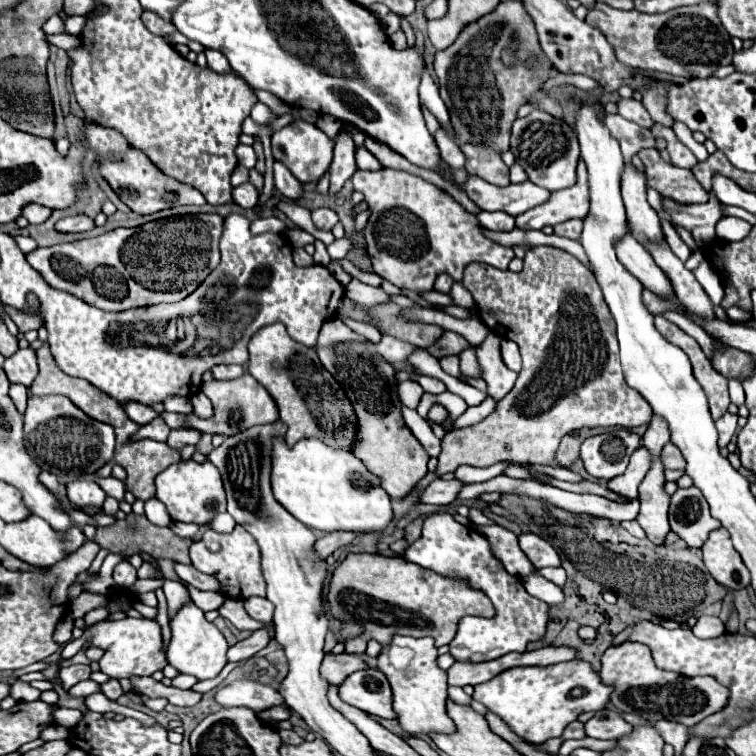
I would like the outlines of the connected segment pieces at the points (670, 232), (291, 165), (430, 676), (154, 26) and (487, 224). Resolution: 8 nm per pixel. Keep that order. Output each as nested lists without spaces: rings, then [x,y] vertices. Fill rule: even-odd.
[[[662,220],[662,228],[664,228],[664,236],[666,236],[666,242],[668,242],[670,250],[672,250],[672,252],[682,260],[682,262],[686,262],[686,260],[690,258],[692,250],[686,246],[686,242],[678,236],[676,228],[674,228],[668,220]]]
[[[292,108],[294,120],[284,126],[282,130],[272,134],[272,154],[276,160],[284,162],[288,170],[300,180],[300,182],[314,182],[320,180],[320,176],[328,170],[332,162],[332,150],[334,150],[334,140],[328,138],[316,124],[302,120],[298,108]]]
[[[394,636],[394,640],[392,640],[392,644],[388,644],[388,646],[384,646],[382,648],[382,652],[380,652],[380,656],[378,656],[378,670],[382,670],[384,674],[386,674],[386,678],[388,678],[388,682],[390,682],[390,686],[392,686],[392,694],[394,694],[394,712],[396,712],[396,720],[398,720],[398,724],[400,724],[400,728],[408,734],[408,736],[430,736],[430,734],[454,734],[456,732],[456,724],[454,724],[454,720],[448,716],[448,712],[446,712],[446,702],[448,702],[448,694],[446,694],[446,672],[444,670],[440,670],[438,668],[438,664],[436,664],[436,658],[438,658],[438,650],[436,650],[436,646],[434,646],[434,640],[432,638],[408,638],[408,636]],[[394,640],[398,640],[398,642],[402,642],[400,646],[402,646],[402,650],[398,652],[394,652]]]
[[[143,11],[141,18],[148,30],[152,30],[156,36],[170,34],[170,32],[174,34],[174,32],[176,32],[176,28],[174,28],[172,24],[164,24],[164,22],[160,20],[160,16],[156,16],[156,14],[152,14],[150,11]]]
[[[480,212],[476,214],[480,224],[488,230],[496,230],[496,232],[510,232],[514,228],[514,218],[508,216],[506,212]]]

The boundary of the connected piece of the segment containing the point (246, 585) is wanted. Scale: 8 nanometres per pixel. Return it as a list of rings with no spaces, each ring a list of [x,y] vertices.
[[[236,524],[236,528],[230,534],[222,534],[208,528],[200,540],[192,542],[190,558],[200,572],[216,576],[226,586],[226,596],[234,596],[240,600],[248,596],[266,596],[266,580],[260,568],[258,544],[240,524]]]

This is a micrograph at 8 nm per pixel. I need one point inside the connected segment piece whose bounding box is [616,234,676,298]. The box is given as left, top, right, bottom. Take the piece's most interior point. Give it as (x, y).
(631, 253)

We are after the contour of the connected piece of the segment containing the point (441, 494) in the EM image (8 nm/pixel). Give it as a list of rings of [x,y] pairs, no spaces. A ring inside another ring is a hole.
[[[438,478],[424,490],[422,502],[426,502],[426,504],[450,504],[456,500],[456,496],[462,488],[464,488],[464,482],[460,482],[456,478],[448,480],[448,482]]]

